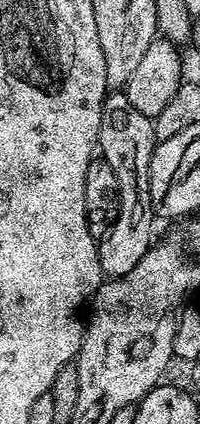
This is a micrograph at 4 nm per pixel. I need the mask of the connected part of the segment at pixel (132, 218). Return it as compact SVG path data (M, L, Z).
M108 93L101 112L98 153L102 161L107 162L109 168L113 168L113 172L117 172L117 188L121 188L121 204L117 220L97 242L101 272L108 279L120 278L133 272L133 268L141 264L141 256L145 256L145 252L153 244L149 164L156 145L154 121L141 116L141 112L137 112L137 108L129 104L126 93Z

